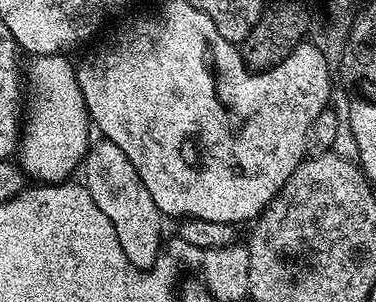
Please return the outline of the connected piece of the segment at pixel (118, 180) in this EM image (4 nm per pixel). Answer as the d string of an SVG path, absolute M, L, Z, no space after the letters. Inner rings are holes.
M105 138L98 140L97 144L95 141L89 147L88 154L84 157L82 183L90 198L98 202L98 210L102 210L106 218L110 218L122 250L126 250L126 258L130 258L134 267L147 270L155 264L165 247L166 217L158 210L158 206L154 206L154 198L150 198L150 192L143 185L142 178L130 158L114 142Z

